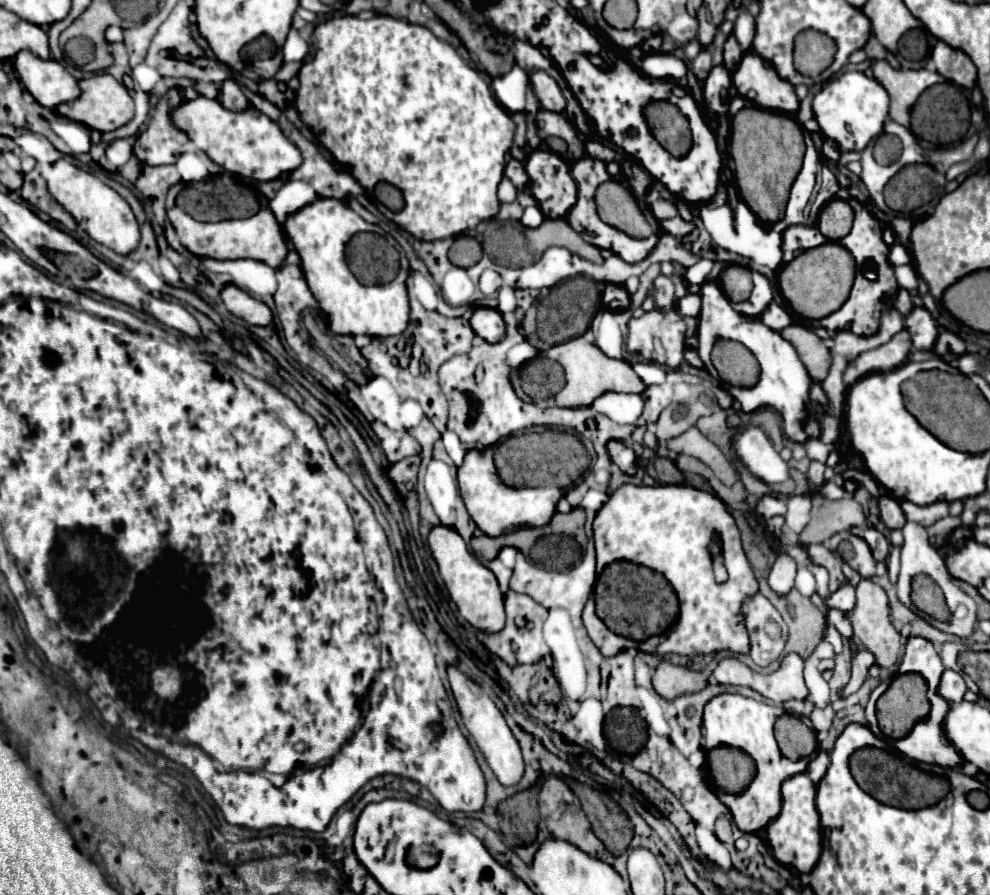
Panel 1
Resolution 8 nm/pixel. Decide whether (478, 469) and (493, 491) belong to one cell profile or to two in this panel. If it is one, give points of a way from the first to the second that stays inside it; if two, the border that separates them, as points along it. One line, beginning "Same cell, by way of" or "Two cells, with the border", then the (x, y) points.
Same cell, by way of (483, 480)

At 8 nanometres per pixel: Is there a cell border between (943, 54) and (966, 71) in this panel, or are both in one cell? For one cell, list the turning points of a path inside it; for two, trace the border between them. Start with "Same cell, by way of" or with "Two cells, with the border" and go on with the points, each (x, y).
Same cell, by way of (951, 70)

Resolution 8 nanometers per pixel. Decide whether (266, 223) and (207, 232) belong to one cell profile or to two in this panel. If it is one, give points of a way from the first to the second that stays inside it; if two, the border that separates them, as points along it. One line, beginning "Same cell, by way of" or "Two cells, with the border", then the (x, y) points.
Same cell, by way of (237, 229)

